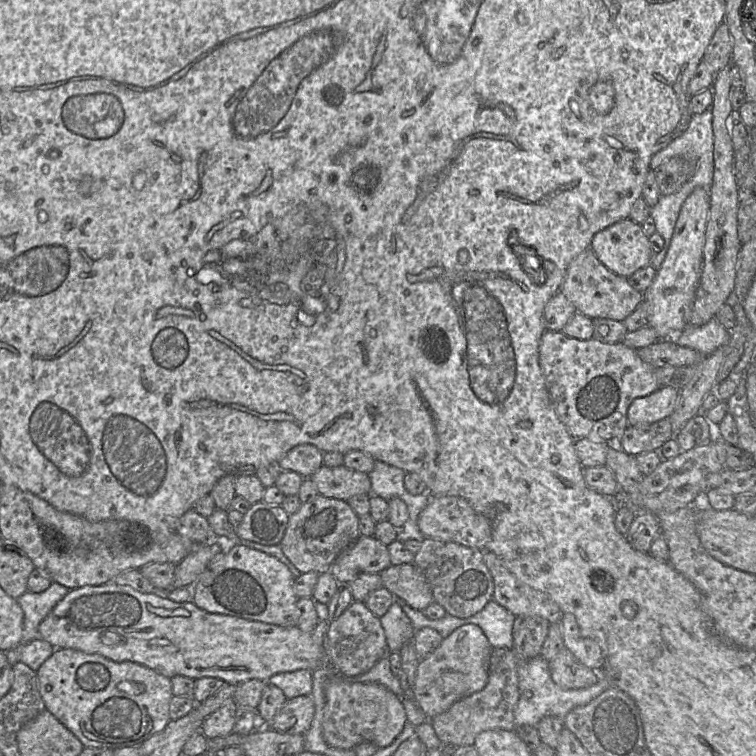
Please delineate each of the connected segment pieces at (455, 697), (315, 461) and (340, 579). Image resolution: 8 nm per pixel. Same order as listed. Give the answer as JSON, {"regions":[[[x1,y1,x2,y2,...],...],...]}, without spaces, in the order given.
{"regions":[[[467,624,455,629,437,649,420,660,413,691,428,718,433,719,455,702,485,687,492,649,482,629,478,625]],[[301,444,287,452,277,466,281,471,295,471,305,479,324,465,323,455,324,453,314,445]],[[360,536,334,561,329,572,339,584,349,584,360,574,380,573,391,565,386,545,374,536]]]}

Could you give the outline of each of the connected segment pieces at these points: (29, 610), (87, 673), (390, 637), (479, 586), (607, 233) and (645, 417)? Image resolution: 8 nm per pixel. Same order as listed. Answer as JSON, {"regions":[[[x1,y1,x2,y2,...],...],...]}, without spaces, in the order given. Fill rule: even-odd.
{"regions":[[[52,582,43,592,33,593,26,591,16,599,23,610,24,620,21,642,14,649,18,649,20,645,39,637,38,628,40,623,65,597,69,590,57,582]],[[70,648,55,649,37,670,38,689,45,708,86,747,125,748,140,746,161,732,170,719,172,682,156,671,131,661,114,662,99,654,87,654]],[[397,599,394,600,386,614,380,618,380,621,390,653,399,653,402,646,414,638,416,631]],[[425,538,415,554,413,564,426,577,434,601,457,618,469,618,493,599,493,578,483,560,483,551,459,543]],[[630,218,598,231,590,248,605,267,626,278,649,265,652,259,648,237,642,226]],[[660,387,647,396,634,399,627,410,628,425,650,425,669,417,677,405,679,392,673,387]]]}

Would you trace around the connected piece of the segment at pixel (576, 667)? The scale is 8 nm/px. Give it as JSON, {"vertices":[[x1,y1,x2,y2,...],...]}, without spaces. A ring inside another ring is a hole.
{"vertices":[[567,648,548,660,553,682,561,689,584,689,595,685,600,674,583,665]]}

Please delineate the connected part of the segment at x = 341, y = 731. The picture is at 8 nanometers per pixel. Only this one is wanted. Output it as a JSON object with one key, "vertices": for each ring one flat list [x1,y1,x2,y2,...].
{"vertices":[[339,674,331,675,324,684,326,704,322,721,324,741,331,747,351,750,363,742,371,742,380,748,392,744,408,722,404,705,397,695,380,684,351,682]]}

